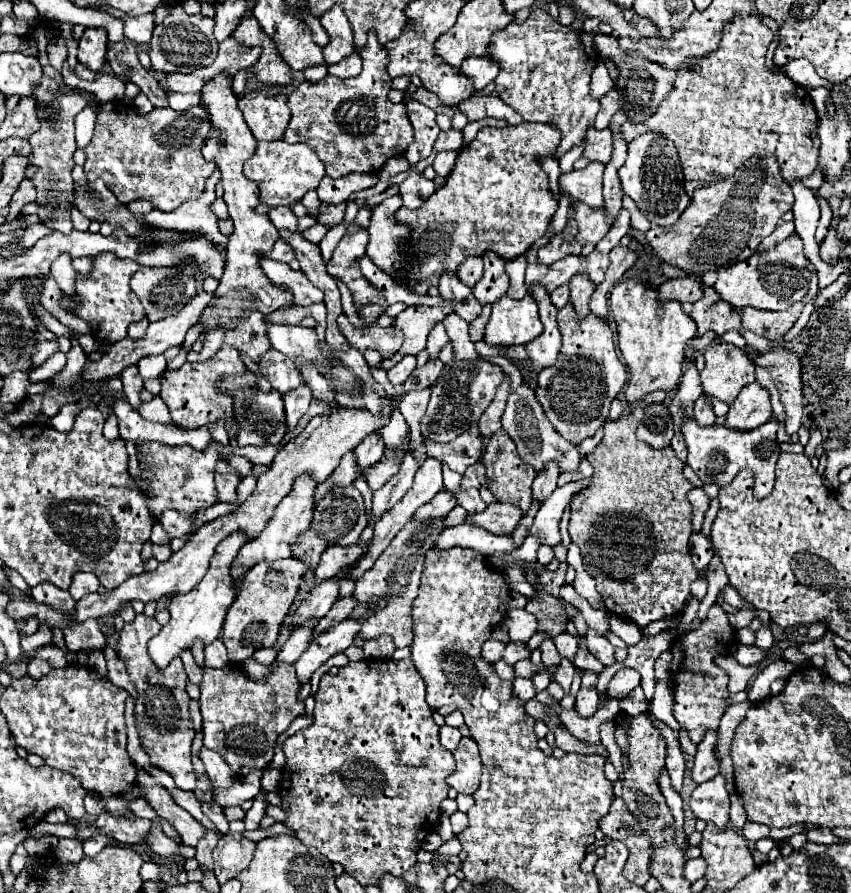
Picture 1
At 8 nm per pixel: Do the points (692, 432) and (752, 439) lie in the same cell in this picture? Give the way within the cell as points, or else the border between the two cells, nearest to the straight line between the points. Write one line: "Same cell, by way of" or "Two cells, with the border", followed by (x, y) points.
Same cell, by way of (692, 440)

